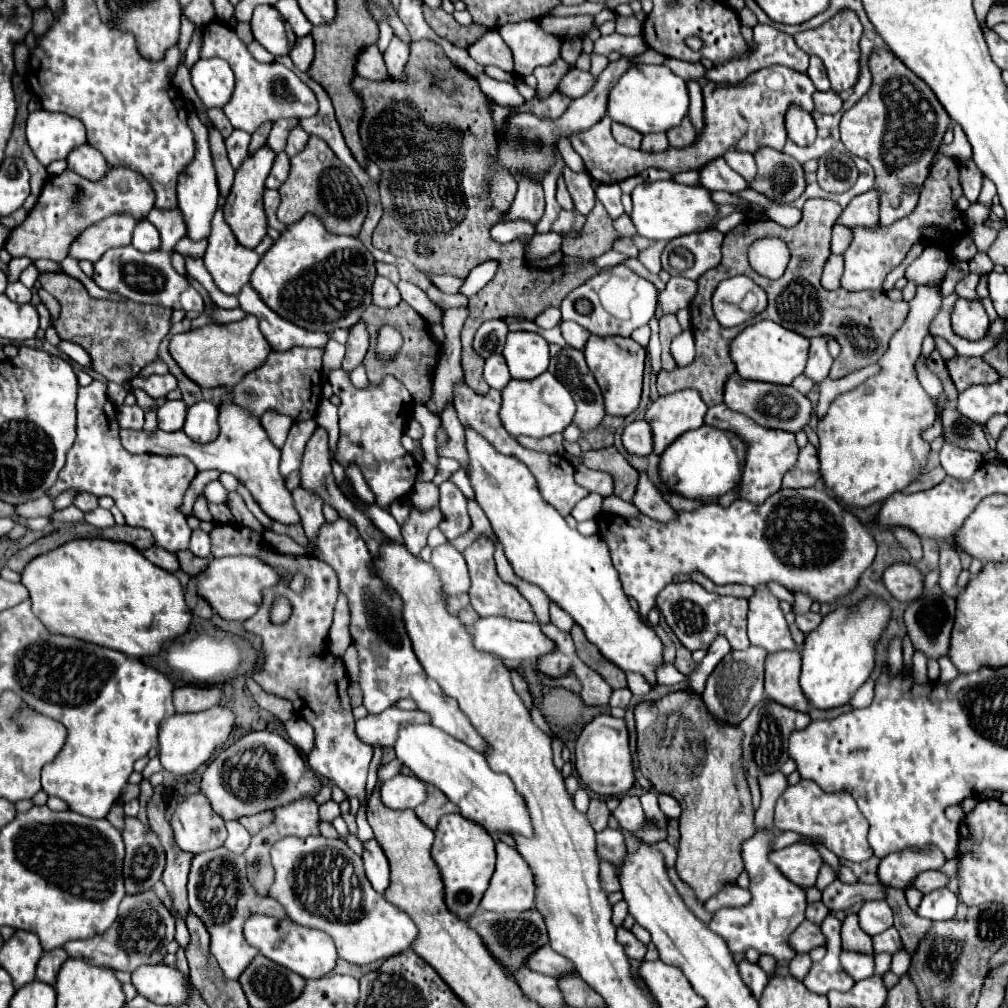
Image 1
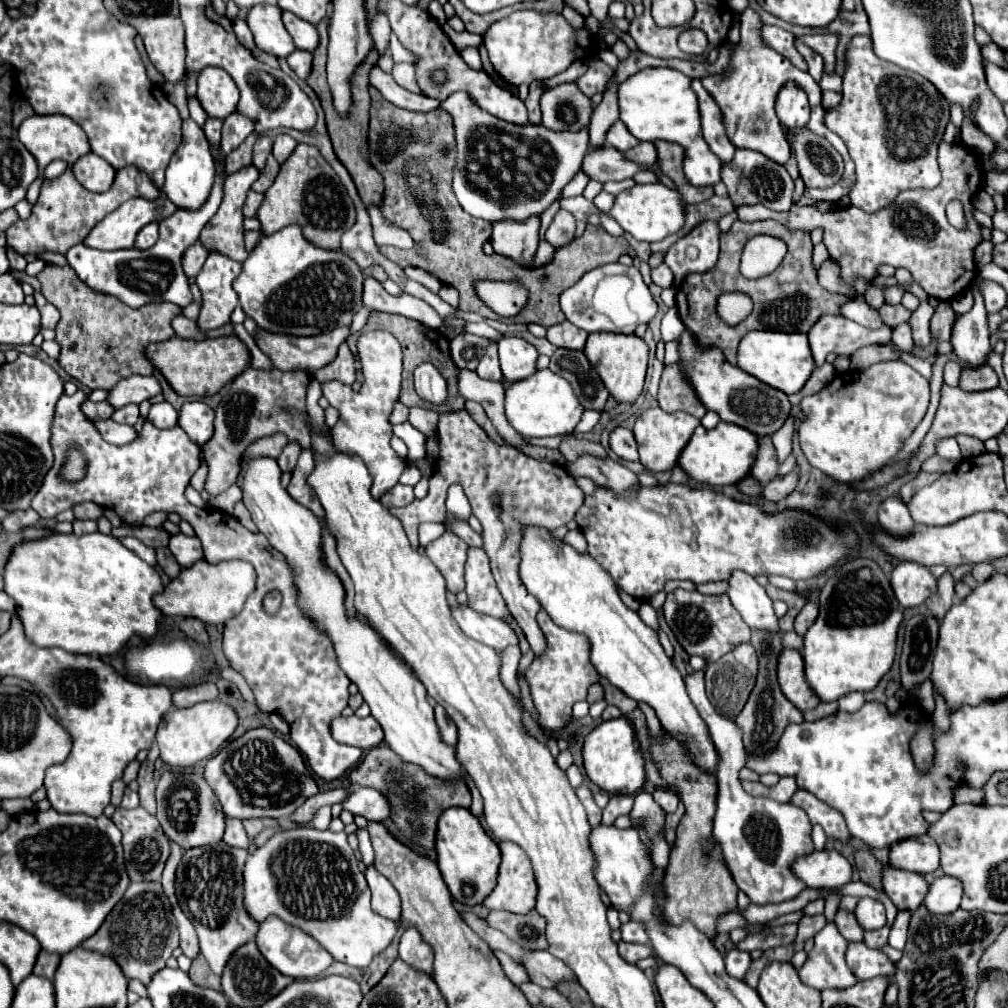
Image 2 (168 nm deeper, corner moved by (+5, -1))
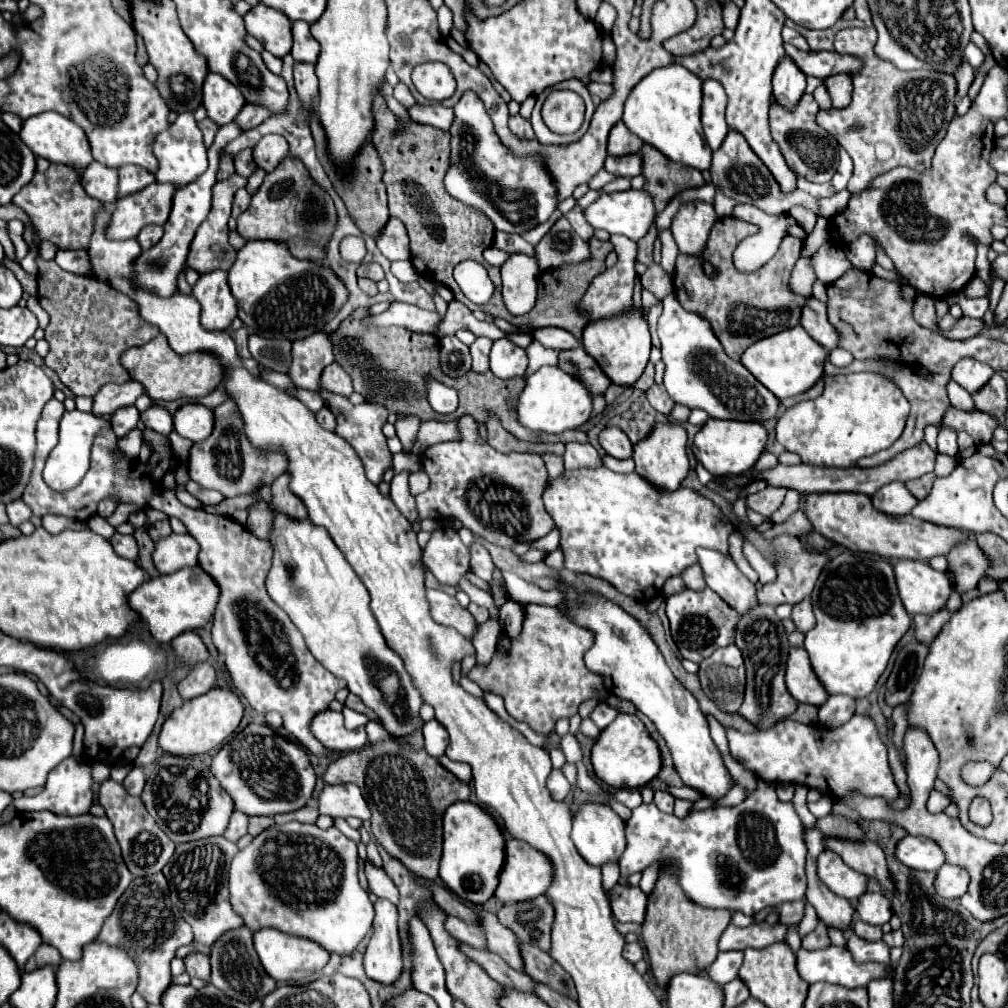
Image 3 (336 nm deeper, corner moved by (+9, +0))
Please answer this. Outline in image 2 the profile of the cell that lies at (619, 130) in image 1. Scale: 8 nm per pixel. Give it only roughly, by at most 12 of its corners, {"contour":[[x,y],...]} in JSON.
{"contour":[[622,121],[608,131],[608,145],[626,153],[640,141]]}

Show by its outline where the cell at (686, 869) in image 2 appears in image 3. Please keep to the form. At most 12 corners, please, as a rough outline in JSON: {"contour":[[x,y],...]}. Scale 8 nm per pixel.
{"contour":[[660,872],[642,940],[658,984],[720,952],[726,908],[698,908]]}

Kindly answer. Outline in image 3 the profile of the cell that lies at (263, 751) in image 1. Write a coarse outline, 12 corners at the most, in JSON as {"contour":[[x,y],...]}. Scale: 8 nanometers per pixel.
{"contour":[[248,724],[210,770],[246,816],[308,804],[302,746]]}

